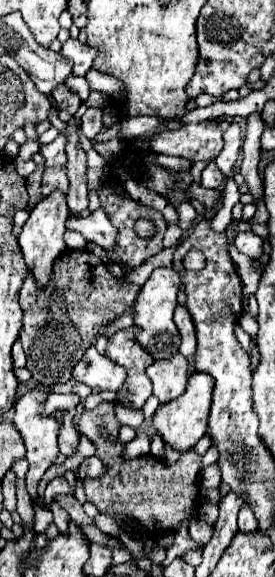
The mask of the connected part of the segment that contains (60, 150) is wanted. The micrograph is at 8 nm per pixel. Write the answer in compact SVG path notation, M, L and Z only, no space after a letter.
M58 134L54 142L50 144L42 144L40 146L40 154L46 160L46 166L64 166L66 164L66 154L64 154L64 134Z

